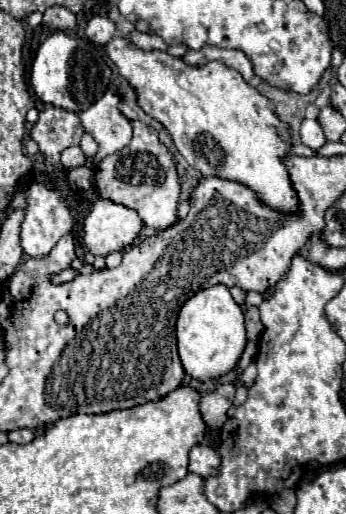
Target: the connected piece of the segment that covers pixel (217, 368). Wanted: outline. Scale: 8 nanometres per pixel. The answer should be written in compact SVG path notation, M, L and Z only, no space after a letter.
M226 285L198 291L184 303L176 321L178 355L184 371L196 381L210 381L232 371L246 347L246 325L240 305L232 299Z

